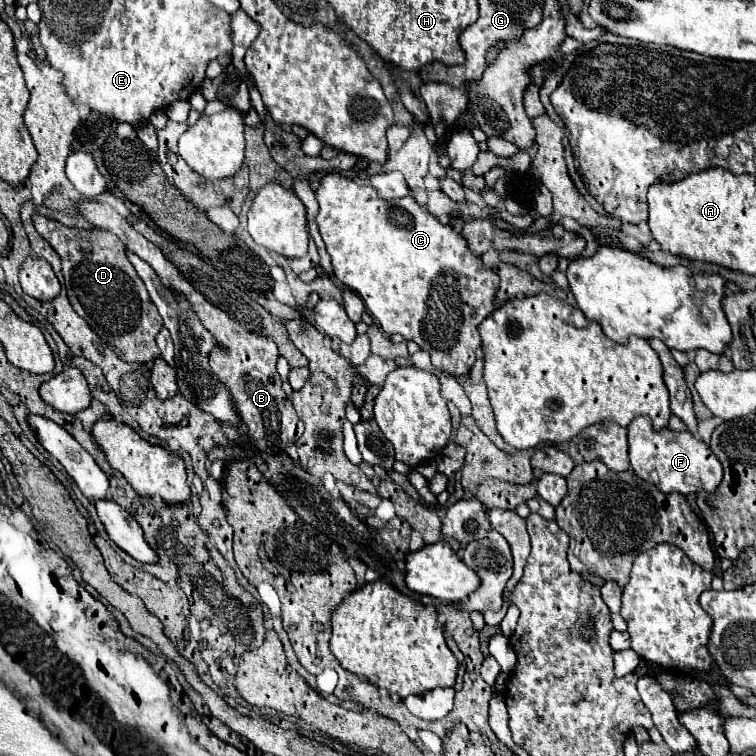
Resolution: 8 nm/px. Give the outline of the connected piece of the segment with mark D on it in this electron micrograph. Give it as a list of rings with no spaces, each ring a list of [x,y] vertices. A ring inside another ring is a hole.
[[[40,214],[34,216],[34,226],[38,234],[60,254],[68,298],[88,326],[124,362],[148,364],[158,358],[160,350],[156,346],[156,334],[162,330],[162,318],[152,304],[144,282],[126,258],[126,246],[118,240],[118,236],[102,228],[94,228],[92,232],[66,228]]]

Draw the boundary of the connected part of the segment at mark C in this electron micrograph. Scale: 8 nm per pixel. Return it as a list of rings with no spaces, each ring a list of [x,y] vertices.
[[[326,174],[322,180],[320,180],[320,186],[316,190],[316,200],[320,204],[320,212],[316,216],[316,224],[320,228],[320,236],[326,244],[326,250],[332,258],[332,268],[334,268],[334,274],[336,278],[346,284],[350,290],[354,290],[362,300],[364,304],[368,306],[368,312],[374,316],[374,320],[380,324],[380,328],[386,332],[386,334],[402,334],[406,340],[414,340],[422,350],[428,350],[430,356],[432,356],[432,364],[436,366],[436,370],[440,372],[448,372],[450,376],[464,376],[472,370],[474,362],[476,362],[476,354],[474,354],[474,348],[480,346],[480,334],[478,334],[478,326],[482,324],[482,320],[488,318],[488,314],[494,310],[494,294],[498,290],[498,274],[484,268],[482,260],[474,254],[470,254],[468,246],[466,246],[466,240],[456,234],[450,226],[444,226],[440,224],[428,210],[420,208],[416,204],[416,200],[412,196],[404,196],[404,198],[394,198],[394,200],[384,200],[378,196],[378,190],[374,186],[362,186],[346,176],[340,176],[340,174]]]

